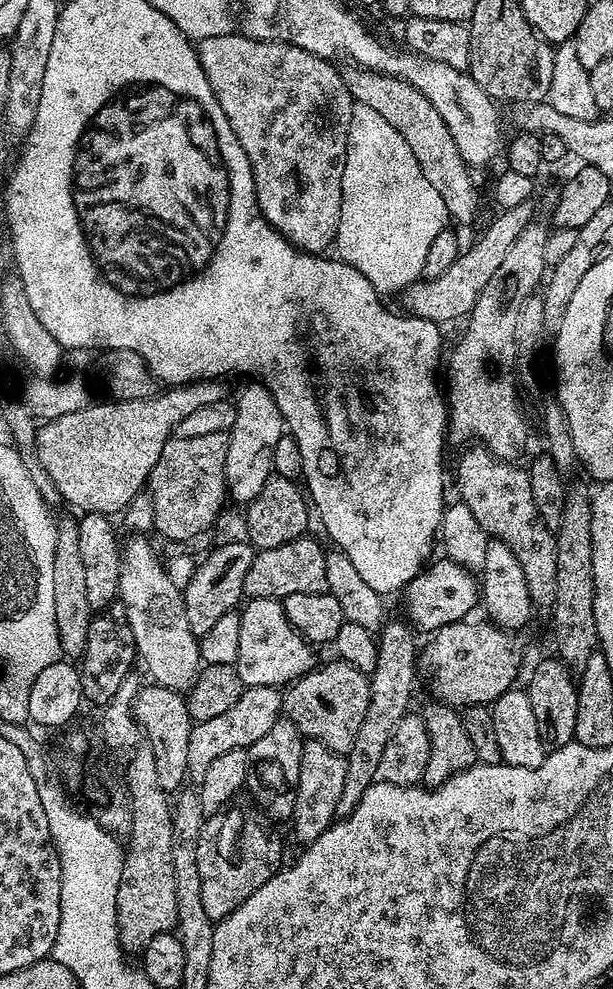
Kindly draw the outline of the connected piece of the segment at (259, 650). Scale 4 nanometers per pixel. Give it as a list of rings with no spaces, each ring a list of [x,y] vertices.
[[[270,598],[249,599],[238,613],[241,629],[238,632],[238,652],[234,667],[243,684],[249,688],[280,688],[312,671],[313,645],[289,624],[281,601]]]

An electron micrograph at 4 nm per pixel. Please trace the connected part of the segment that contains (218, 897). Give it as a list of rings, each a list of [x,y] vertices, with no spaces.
[[[236,807],[209,815],[198,834],[202,907],[214,922],[224,920],[231,912],[238,910],[238,906],[242,906],[242,902],[258,890],[258,886],[265,884],[282,867],[280,859],[284,856],[284,844],[279,834],[267,832],[263,819],[255,820]]]

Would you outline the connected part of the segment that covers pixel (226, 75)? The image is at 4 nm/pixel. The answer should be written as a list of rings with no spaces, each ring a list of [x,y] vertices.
[[[229,34],[218,38],[206,38],[199,41],[198,51],[200,65],[214,90],[214,98],[218,98],[218,106],[222,106],[222,114],[226,114],[226,122],[238,134],[238,142],[242,142],[242,150],[246,150],[246,158],[250,158],[250,166],[254,174],[254,186],[260,212],[266,218],[268,225],[280,232],[290,241],[293,248],[313,254],[324,254],[333,247],[342,210],[342,170],[346,166],[346,146],[348,145],[348,127],[352,113],[353,99],[341,69],[331,60],[323,60],[293,44],[283,44],[277,40],[256,40],[253,36]]]

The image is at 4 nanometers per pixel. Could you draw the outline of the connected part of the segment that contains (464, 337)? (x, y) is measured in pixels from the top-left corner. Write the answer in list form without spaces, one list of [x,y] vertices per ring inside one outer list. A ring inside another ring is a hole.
[[[533,222],[530,226],[526,226],[526,230],[522,230],[522,234],[518,234],[518,238],[514,238],[514,246],[510,246],[510,251],[506,254],[506,259],[498,265],[498,270],[490,277],[490,282],[486,282],[486,287],[482,290],[482,294],[478,294],[478,302],[474,302],[472,311],[466,317],[466,323],[463,325],[464,333],[460,336],[460,341],[456,344],[456,349],[452,352],[452,357],[447,357],[446,368],[448,364],[448,388],[446,384],[446,403],[448,406],[448,427],[446,429],[446,436],[449,441],[452,440],[459,446],[467,445],[469,442],[479,442],[483,447],[487,448],[489,452],[493,452],[495,456],[499,456],[501,460],[511,461],[516,458],[516,455],[524,448],[524,443],[528,440],[528,430],[524,426],[524,416],[519,412],[520,404],[516,401],[516,388],[512,385],[512,376],[506,369],[500,368],[500,363],[504,360],[504,351],[507,353],[512,347],[512,339],[514,338],[514,325],[518,323],[518,313],[522,310],[522,302],[526,302],[528,296],[533,295],[534,289],[532,288],[541,283],[545,279],[546,269],[548,264],[546,262],[545,251],[546,242],[550,233],[550,228],[547,223],[540,224],[541,222]]]

